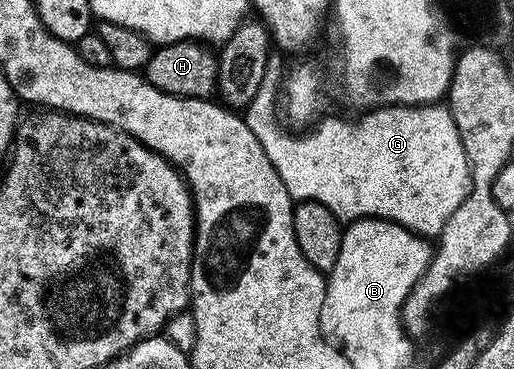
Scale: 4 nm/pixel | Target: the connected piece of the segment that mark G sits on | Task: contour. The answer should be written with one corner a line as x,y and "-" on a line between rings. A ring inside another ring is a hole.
270,53
257,99
247,107
243,117
247,128
255,132
255,140
263,144
267,160
271,160
275,172
279,172
279,180
283,180
283,188
287,188
294,203
323,204
323,208
333,213
342,224
356,222
359,218
386,218
388,222
397,222
407,228
412,234
440,235
451,212
463,204
471,189
469,161
463,152
463,140
448,105
382,106
376,111
377,122
345,122
341,126
339,119
329,118
325,122
325,134
296,138
288,134
277,119
279,95
287,73
287,65
280,57
284,58
280,53

